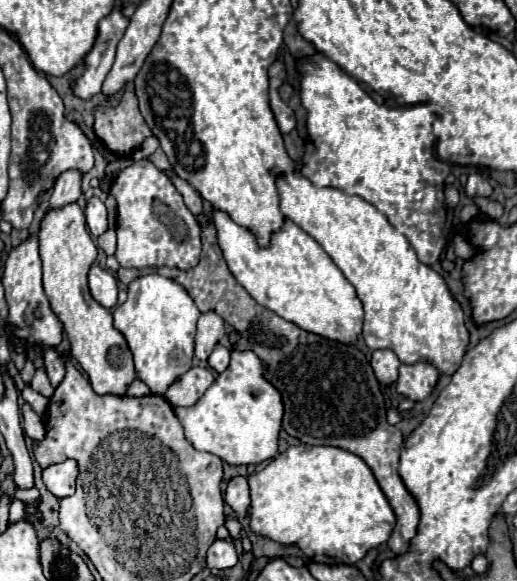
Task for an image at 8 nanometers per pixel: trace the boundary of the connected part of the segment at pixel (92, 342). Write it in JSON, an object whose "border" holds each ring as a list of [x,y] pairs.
{"border":[[[78,203],[48,211],[44,215],[40,223],[40,257],[44,291],[50,299],[52,311],[62,321],[72,345],[72,355],[88,373],[92,389],[100,395],[124,395],[128,383],[136,379],[136,373],[126,339],[112,325],[112,313],[96,303],[88,291],[88,271],[96,259],[96,253],[96,245],[90,239],[86,219]]]}

